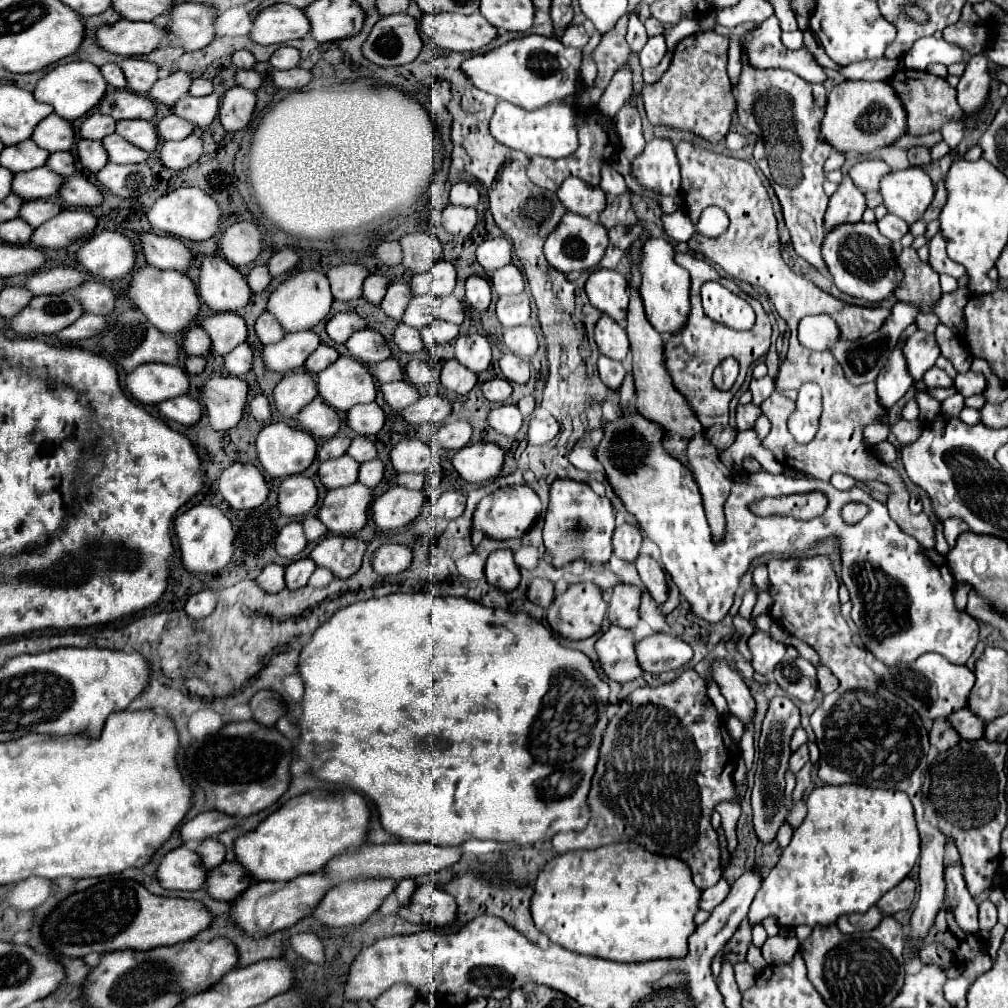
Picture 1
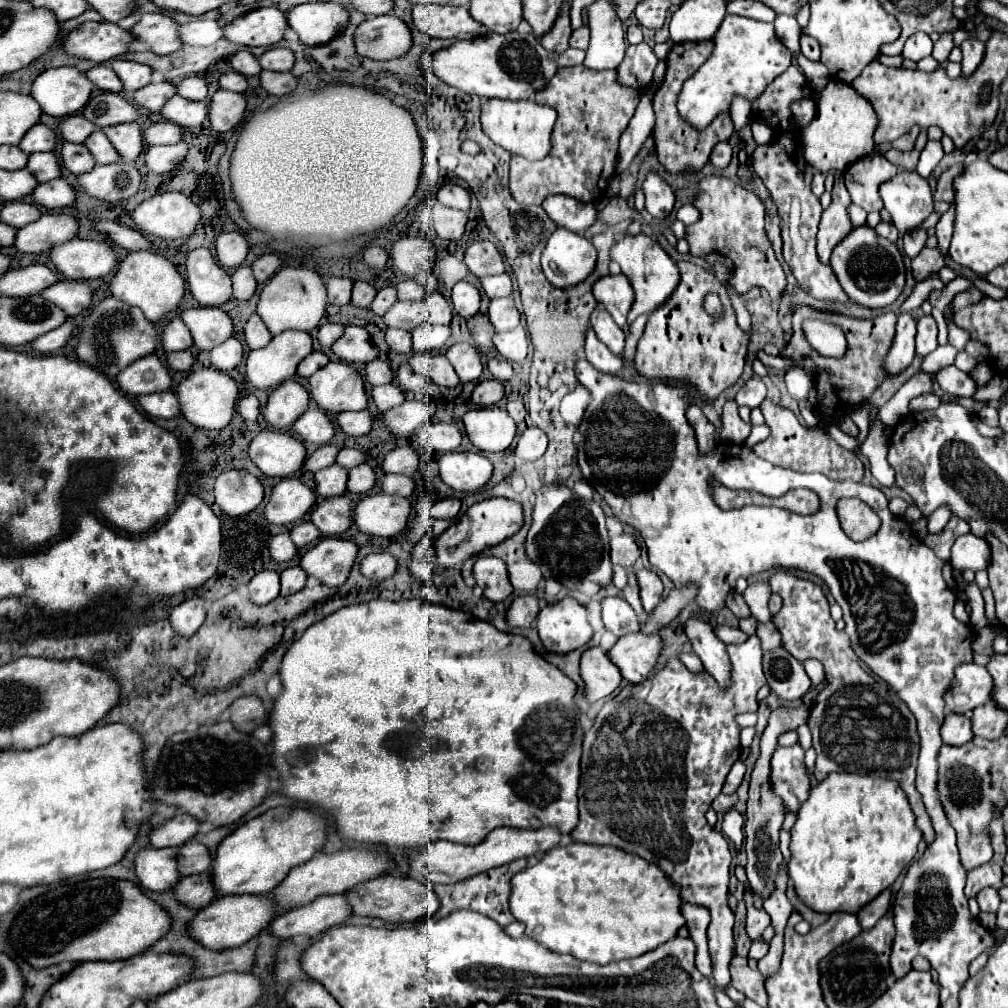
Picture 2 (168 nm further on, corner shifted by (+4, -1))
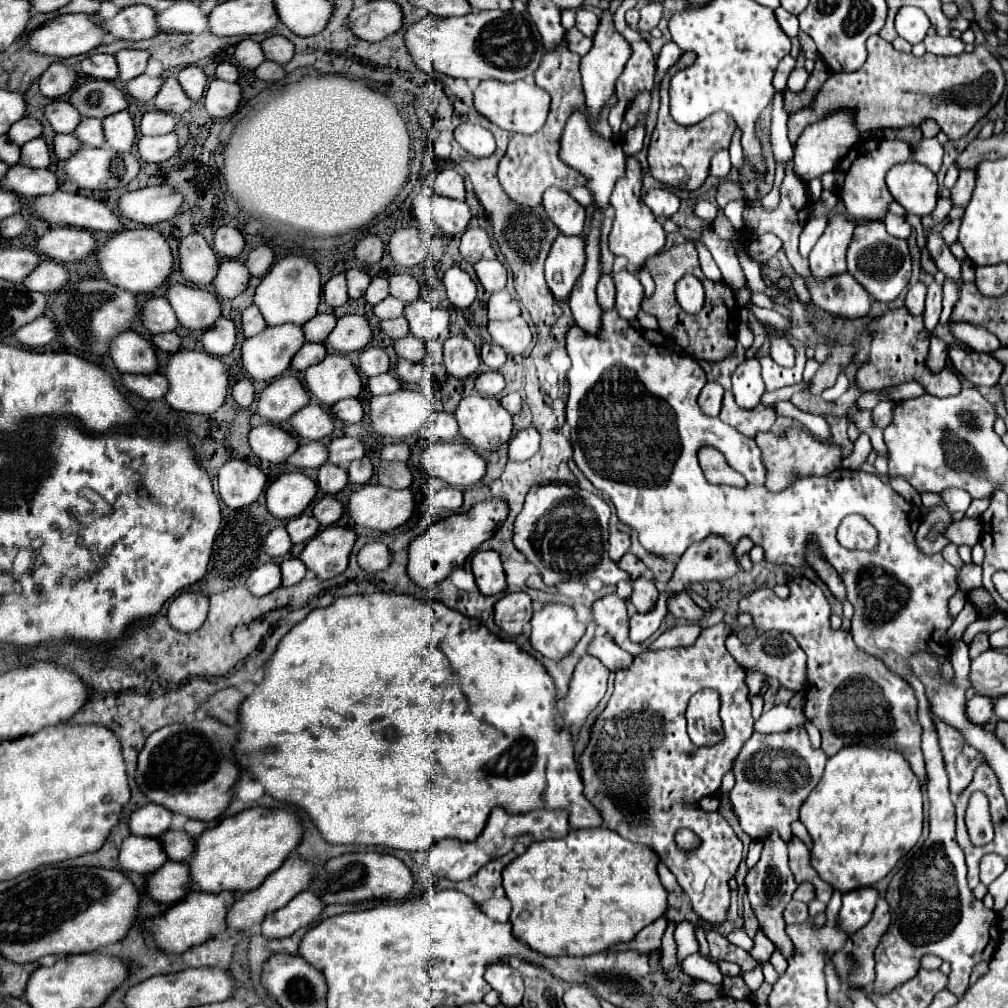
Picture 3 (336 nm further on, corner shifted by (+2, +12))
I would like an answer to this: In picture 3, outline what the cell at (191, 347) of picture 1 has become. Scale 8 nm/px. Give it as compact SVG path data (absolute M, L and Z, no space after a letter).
M152 297L146 301L142 307L142 323L152 335L174 331L180 325L166 297Z

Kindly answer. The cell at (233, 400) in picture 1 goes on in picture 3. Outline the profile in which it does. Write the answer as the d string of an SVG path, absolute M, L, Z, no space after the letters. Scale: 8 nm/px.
M186 349L176 351L168 361L166 377L170 381L170 389L164 399L176 411L210 415L224 403L228 395L228 383L230 383L228 367L218 357L208 355L206 351L186 351Z

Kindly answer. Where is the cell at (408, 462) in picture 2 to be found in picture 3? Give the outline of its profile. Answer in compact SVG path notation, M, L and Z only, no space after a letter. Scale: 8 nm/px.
M392 443L392 445L386 445L380 453L380 457L384 461L408 461L410 457L410 447L406 443Z

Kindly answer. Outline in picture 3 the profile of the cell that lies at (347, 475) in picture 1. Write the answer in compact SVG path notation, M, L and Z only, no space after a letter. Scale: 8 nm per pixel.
M324 463L318 469L318 487L328 493L328 495L336 495L338 491L342 491L348 483L348 473L344 467L332 465L332 463Z

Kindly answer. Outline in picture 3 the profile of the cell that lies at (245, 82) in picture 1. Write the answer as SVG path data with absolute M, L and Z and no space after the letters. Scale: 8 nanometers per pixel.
M224 61L224 63L220 63L220 65L216 67L216 77L218 77L218 79L224 79L224 81L238 81L240 73L238 73L238 67L236 67L234 63Z

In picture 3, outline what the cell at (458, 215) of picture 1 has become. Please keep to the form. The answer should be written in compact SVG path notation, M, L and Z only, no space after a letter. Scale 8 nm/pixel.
M434 195L432 197L432 207L434 207L434 217L436 225L444 233L462 233L470 221L470 209L464 201L456 201L450 197Z

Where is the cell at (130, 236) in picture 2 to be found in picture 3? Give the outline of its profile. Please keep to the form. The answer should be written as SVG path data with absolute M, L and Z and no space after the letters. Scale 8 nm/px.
M64 191L36 197L34 213L48 223L64 223L90 231L116 233L124 229L122 219L102 201Z

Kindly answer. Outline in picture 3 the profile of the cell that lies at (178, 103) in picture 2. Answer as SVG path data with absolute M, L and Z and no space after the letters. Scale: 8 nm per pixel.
M166 77L160 93L154 99L154 105L166 113L184 113L194 105L194 101L182 91L176 77Z

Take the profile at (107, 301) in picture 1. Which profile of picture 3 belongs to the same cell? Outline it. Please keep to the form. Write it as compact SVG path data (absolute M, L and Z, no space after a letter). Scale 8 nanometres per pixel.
M42 261L32 275L24 281L24 285L30 291L40 291L40 293L58 293L70 285L70 273L64 265L54 263L54 261Z

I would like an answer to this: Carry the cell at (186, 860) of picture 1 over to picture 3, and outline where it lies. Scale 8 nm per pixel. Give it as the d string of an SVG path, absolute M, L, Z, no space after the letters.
M130 835L124 839L120 847L120 865L124 871L136 871L136 873L156 873L164 861L168 861L162 843L158 839Z

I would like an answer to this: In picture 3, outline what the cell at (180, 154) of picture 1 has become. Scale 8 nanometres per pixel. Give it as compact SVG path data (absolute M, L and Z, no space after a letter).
M168 133L162 137L140 137L138 153L148 163L160 163L170 159L178 151L176 133Z

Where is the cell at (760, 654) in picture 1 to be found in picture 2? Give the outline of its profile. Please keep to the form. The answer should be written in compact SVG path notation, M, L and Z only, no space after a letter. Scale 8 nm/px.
M756 634L748 636L742 644L728 644L726 650L732 674L732 684L728 688L720 688L706 670L694 674L678 658L670 658L660 672L640 684L626 684L618 696L604 704L592 728L584 732L578 788L580 822L570 834L572 842L608 844L638 854L648 862L656 860L666 876L680 888L684 902L708 908L712 918L708 924L708 948L714 964L712 980L718 990L724 990L724 986L730 984L728 964L734 956L734 912L728 906L732 854L728 840L708 826L704 814L720 794L732 764L740 758L740 726L736 716L758 710L756 692L766 684L762 672L764 652Z

